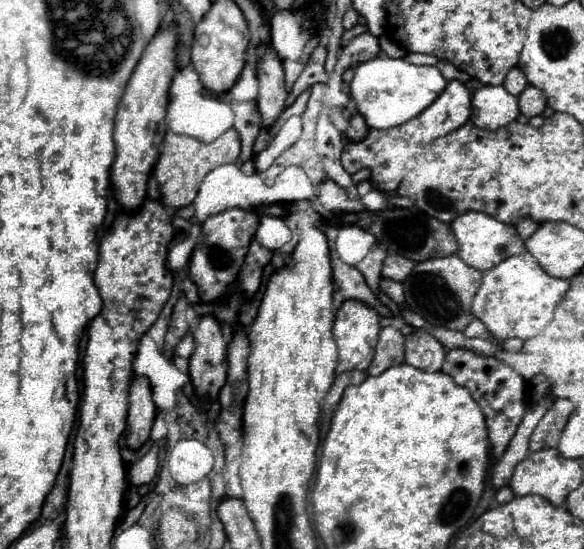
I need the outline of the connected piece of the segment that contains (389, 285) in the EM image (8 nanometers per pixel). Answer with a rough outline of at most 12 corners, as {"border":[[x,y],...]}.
{"border":[[382,277],[380,289],[404,305],[402,283]]}

